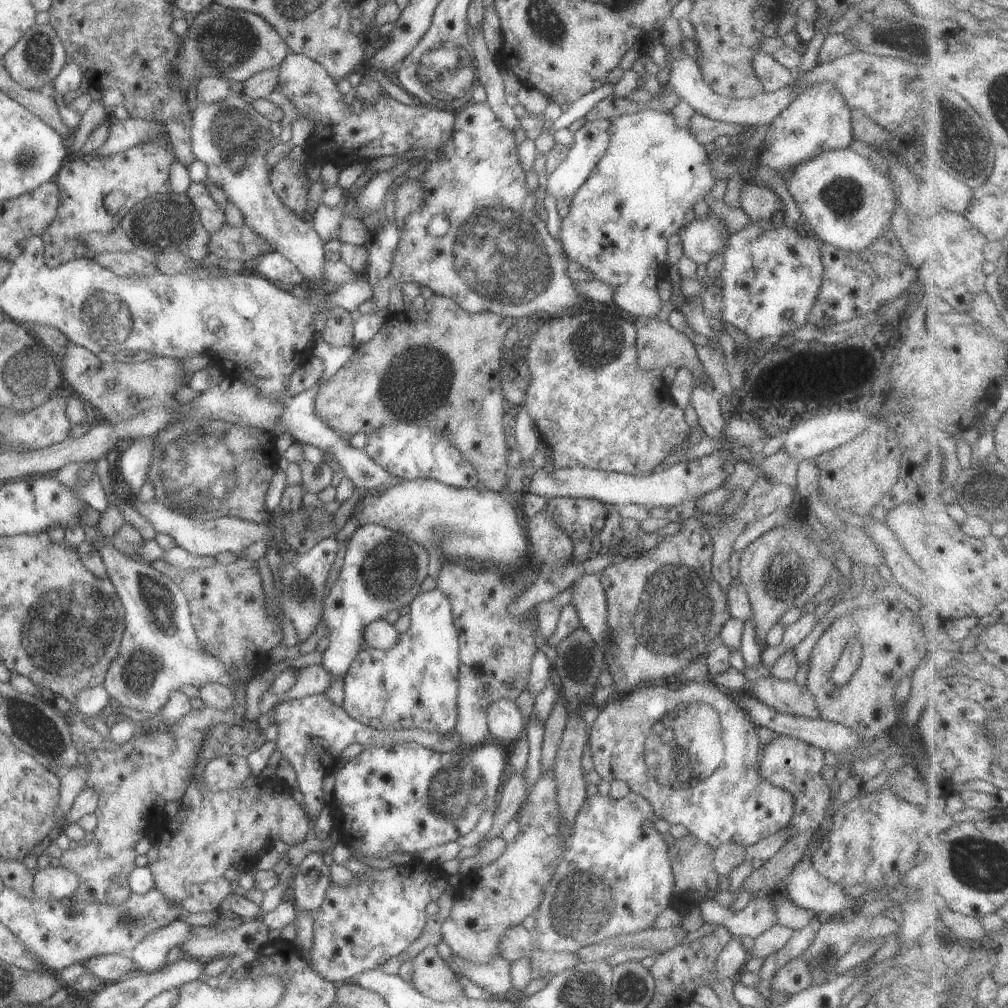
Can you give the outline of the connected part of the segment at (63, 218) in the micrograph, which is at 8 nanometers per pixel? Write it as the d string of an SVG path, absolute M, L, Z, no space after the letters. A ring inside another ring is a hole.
M166 134L153 138L151 142L139 142L123 152L113 156L89 158L88 155L71 156L60 166L54 183L62 193L59 206L55 208L55 218L40 234L43 246L43 262L47 268L55 268L63 262L81 259L88 250L82 239L89 232L107 234L115 230L118 222L127 214L127 211L140 200L158 194L160 197L169 195L167 178L169 178L169 164L173 160L173 148ZM109 192L121 192L123 204L113 214L103 208L103 200Z

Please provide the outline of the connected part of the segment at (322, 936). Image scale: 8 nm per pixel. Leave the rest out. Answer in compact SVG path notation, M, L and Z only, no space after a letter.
M403 860L396 866L375 870L368 874L353 872L354 876L349 886L342 887L329 882L329 888L325 892L323 902L313 918L313 946L305 955L313 961L315 966L325 973L327 982L337 985L350 982L360 972L376 969L383 966L391 956L397 956L403 952L409 944L415 942L420 936L427 915L425 906L429 902L436 901L445 889L449 889L446 871L447 866L438 865L435 862Z

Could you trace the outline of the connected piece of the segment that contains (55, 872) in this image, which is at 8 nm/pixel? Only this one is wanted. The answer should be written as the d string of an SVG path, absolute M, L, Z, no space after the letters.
M55 861L44 869L33 873L32 890L35 896L66 900L79 886L79 878L69 870L61 868Z

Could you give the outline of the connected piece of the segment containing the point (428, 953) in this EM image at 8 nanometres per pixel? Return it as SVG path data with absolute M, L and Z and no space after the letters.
M425 946L410 964L412 987L435 1002L449 1002L463 995L463 986L444 962L435 954L435 947Z

